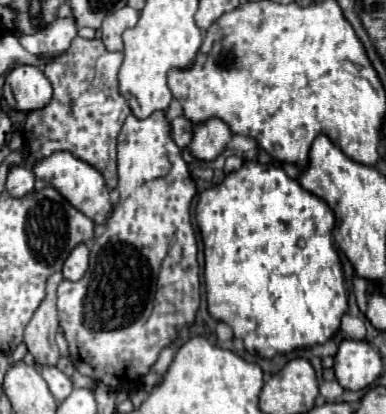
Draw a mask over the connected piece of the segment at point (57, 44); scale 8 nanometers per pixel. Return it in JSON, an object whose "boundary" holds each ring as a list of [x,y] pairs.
{"boundary":[[[58,18],[38,34],[32,34],[32,36],[18,36],[16,34],[16,38],[32,54],[60,56],[62,52],[68,50],[70,42],[76,36],[76,30],[78,28],[76,28],[74,18]]]}

